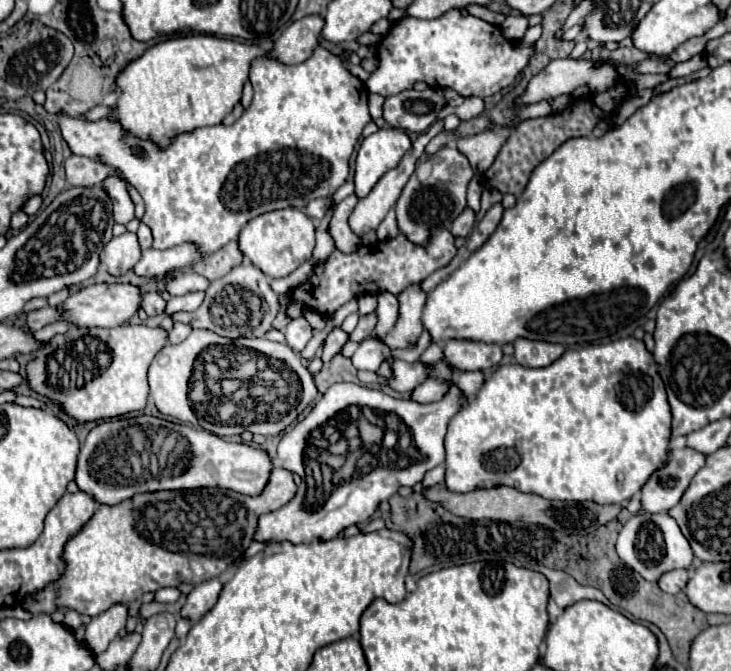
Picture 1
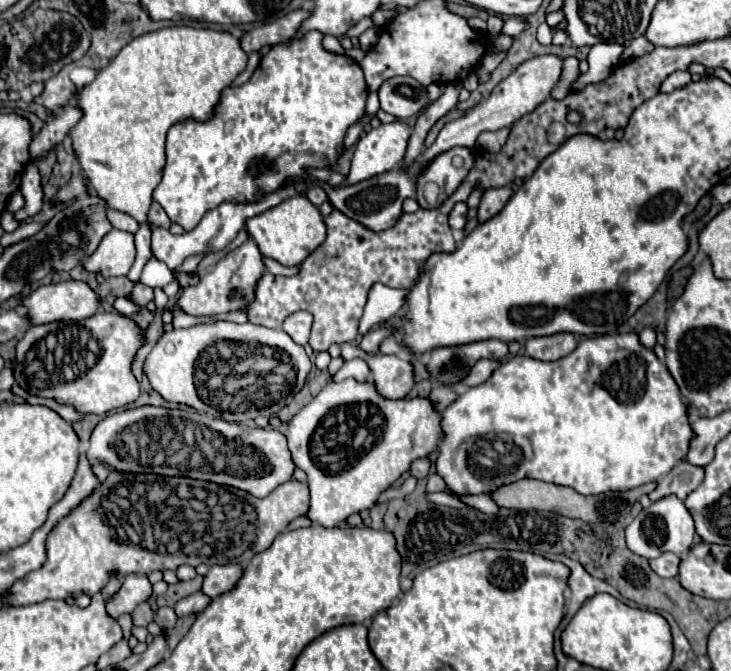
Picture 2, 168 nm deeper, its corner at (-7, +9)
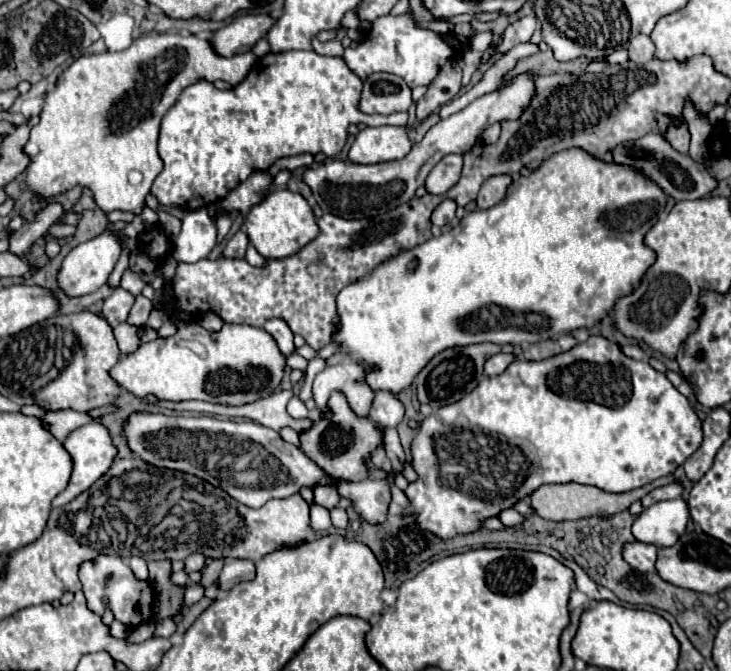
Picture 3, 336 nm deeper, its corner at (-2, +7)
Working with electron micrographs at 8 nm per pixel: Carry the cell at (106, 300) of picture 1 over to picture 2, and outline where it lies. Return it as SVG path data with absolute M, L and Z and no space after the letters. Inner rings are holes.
M70 279L70 281L36 287L30 295L22 297L20 305L26 309L26 317L30 319L30 325L42 325L52 321L80 321L84 317L92 317L92 313L100 309L100 299L86 283Z

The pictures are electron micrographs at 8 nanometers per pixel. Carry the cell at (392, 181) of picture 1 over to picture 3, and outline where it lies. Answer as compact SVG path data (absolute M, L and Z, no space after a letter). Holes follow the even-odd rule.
M449 59L439 75L431 81L427 93L417 101L417 123L423 123L433 111L449 103L461 89L461 67L455 59Z

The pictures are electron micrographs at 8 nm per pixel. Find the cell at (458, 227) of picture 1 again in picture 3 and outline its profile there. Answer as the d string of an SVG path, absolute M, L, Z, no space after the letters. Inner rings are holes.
M445 199L445 201L433 211L433 217L431 217L433 225L437 225L437 227L445 227L449 221L455 219L455 209L457 209L455 201Z

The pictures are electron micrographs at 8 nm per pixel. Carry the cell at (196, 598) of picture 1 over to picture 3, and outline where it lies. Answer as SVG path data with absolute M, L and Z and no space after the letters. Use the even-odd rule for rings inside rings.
M229 559L229 561L225 561L217 583L219 583L219 589L229 591L233 585L237 585L241 581L251 581L253 577L255 577L255 565L253 565L253 561Z

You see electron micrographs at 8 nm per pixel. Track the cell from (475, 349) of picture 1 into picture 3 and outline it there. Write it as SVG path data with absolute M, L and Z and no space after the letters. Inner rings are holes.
M479 343L479 345L467 345L467 347L451 347L435 355L415 377L417 385L417 397L421 403L429 403L433 409L439 409L443 405L455 403L463 399L467 393L475 389L483 375L483 363L491 355L501 353L501 347L495 343Z

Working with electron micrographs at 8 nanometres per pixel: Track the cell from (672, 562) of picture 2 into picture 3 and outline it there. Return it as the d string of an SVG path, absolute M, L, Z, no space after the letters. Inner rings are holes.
M633 541L633 543L627 543L623 547L623 557L637 571L655 571L657 547L655 545L645 545L645 543Z

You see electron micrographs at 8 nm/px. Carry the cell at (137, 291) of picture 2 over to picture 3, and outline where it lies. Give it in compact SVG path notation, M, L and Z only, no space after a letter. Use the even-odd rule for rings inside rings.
M117 287L113 291L113 295L109 299L105 299L105 305L103 305L103 315L105 315L107 323L111 327L117 327L119 323L127 321L133 303L135 303L135 295Z

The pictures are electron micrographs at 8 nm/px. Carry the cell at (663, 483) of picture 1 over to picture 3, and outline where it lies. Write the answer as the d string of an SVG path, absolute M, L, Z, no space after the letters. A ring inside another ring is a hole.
M673 481L673 483L669 483L669 485L665 485L665 487L661 487L661 489L655 489L653 493L649 493L649 495L645 495L643 499L641 499L641 503L643 503L643 507L651 507L653 503L657 503L657 501L663 501L663 499L677 499L677 497L681 497L683 495L683 483L681 481Z

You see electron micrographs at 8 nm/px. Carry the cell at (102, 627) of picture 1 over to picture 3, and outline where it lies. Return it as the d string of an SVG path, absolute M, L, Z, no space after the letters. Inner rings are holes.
M131 557L129 559L129 567L131 567L131 571L135 573L137 579L147 581L147 563L141 557Z

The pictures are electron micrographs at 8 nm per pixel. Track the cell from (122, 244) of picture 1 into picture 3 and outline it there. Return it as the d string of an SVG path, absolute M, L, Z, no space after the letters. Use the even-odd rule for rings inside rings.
M119 221L116 223L109 223L105 227L105 231L99 233L97 237L89 239L87 243L77 245L65 259L63 259L63 267L59 271L59 285L63 287L63 291L69 297L79 297L79 295L87 295L97 291L101 285L107 283L109 275L113 273L119 255L121 255L121 239L117 235L117 231L126 226L126 222Z

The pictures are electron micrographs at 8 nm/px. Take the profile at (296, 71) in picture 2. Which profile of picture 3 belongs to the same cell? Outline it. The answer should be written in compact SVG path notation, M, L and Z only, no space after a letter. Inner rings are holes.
M315 51L267 53L257 59L249 75L239 85L227 91L219 91L207 81L189 85L161 121L158 153L165 167L155 179L151 193L163 207L199 209L207 205L207 195L225 197L239 185L239 181L243 183L251 173L269 169L283 157L341 151L347 141L347 127L351 124L381 126L407 123L407 113L367 115L359 111L359 87L363 87L361 79L341 57L325 57Z

